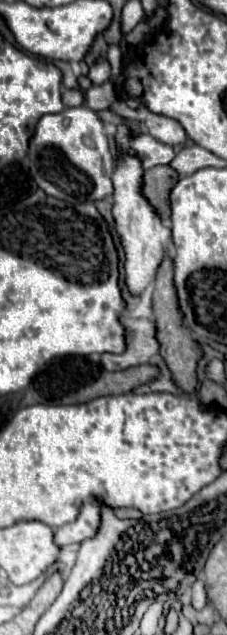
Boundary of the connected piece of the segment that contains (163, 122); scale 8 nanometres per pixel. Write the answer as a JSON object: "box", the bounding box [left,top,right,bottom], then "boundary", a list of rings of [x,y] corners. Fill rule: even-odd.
{"box":[110,101,186,145],"boundary":[[[116,101],[110,109],[114,109],[120,117],[142,121],[148,133],[166,145],[180,145],[186,141],[186,131],[176,119],[154,115],[146,105],[140,105],[138,109],[130,109],[130,107],[124,107],[124,101]]]}

